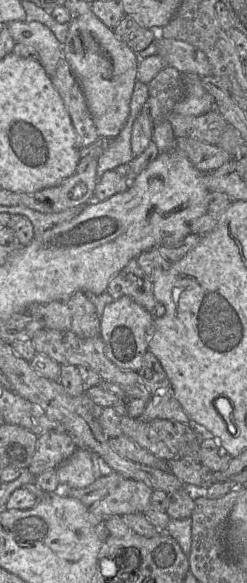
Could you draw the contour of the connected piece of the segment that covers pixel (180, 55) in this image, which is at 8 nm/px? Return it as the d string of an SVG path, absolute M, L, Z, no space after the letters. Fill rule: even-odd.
M157 36L155 42L157 54L165 60L167 66L174 67L181 74L197 74L200 77L213 74L207 56L193 45L160 36Z

